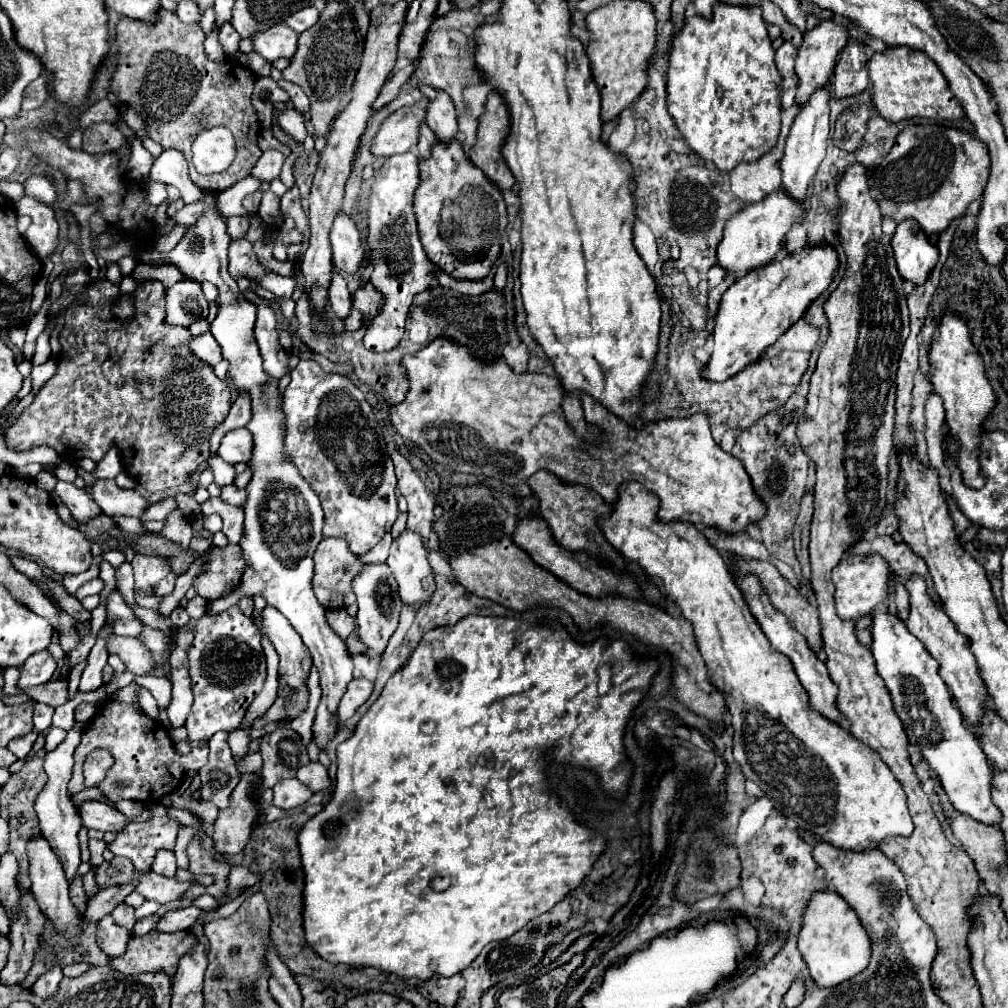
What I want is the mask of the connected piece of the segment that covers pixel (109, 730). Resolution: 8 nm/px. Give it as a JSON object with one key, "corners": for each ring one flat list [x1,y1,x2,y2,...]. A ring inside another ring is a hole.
{"corners":[[112,700,104,702,104,706,100,708,100,712,96,714,94,720,88,722,82,742,78,744,76,752,74,752,74,770,72,770,72,778,68,782,68,792,76,794,82,790,82,764,86,760,86,756,96,750,96,748,104,748,112,754,114,758,114,766,108,770,104,782,100,784,100,790,112,800,140,800,140,802,158,802,162,796,170,794,172,790,178,788,180,780,182,780,182,770,200,770,206,762,208,762,208,746,194,746,190,754,186,756,178,756,174,750,174,744,170,740,170,734,166,732,166,728,148,718,142,712,134,712,130,704,116,704]]}

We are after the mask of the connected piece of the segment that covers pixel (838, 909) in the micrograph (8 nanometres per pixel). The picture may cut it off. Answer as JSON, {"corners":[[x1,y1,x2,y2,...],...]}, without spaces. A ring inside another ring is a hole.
{"corners":[[832,890,812,892,802,914,802,928,798,934,798,950,808,964,810,976,822,988,836,986,860,974,870,960,870,940,862,928,856,912,848,902]]}

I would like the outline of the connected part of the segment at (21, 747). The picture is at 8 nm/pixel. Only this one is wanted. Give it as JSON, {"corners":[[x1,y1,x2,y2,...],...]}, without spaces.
{"corners":[[30,732,30,734,26,734,26,736,22,736,22,738,16,738,16,740,12,740,10,744,8,744,8,750,18,758,18,760,22,760,22,758,26,758,28,756,28,752,32,750,32,746,34,746,34,742,36,742,36,732]]}

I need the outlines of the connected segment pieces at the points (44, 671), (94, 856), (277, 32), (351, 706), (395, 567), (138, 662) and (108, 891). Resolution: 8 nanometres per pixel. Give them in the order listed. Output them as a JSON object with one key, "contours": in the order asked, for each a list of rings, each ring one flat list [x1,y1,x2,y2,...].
{"contours":[[[36,652,20,668,22,674,18,680,18,690,46,684,52,678,54,670,56,670,56,662,52,660,52,656,48,652]],[[90,838,88,848,90,848,90,864,102,864,104,862,102,852,106,848,106,842,104,840,96,840,96,838]],[[276,24,268,30,256,32,254,38,254,50,264,56,268,62,274,62,278,58,292,58,296,52,296,42,298,42,298,34,288,28,286,24]],[[354,678,350,684,348,684,348,690,344,692,342,700,340,700,340,708,338,708,338,720,348,720,358,706,362,706,368,696,372,694,372,682,368,682,366,678]],[[404,530,390,546,388,566,398,582,400,598,406,604,426,602,434,592,434,576,426,558,422,536,414,530]],[[108,636,108,654,120,656,120,660,126,664,126,670,144,676,152,670,154,660,152,654,146,650,146,646,138,638,126,638,126,636]],[[132,884,126,886,110,886,100,890,98,894,94,894,92,898,88,898,88,906,84,910,84,920,88,922,98,922,100,918,104,918,106,914,110,914,120,902,124,902,124,898,134,890]]]}

